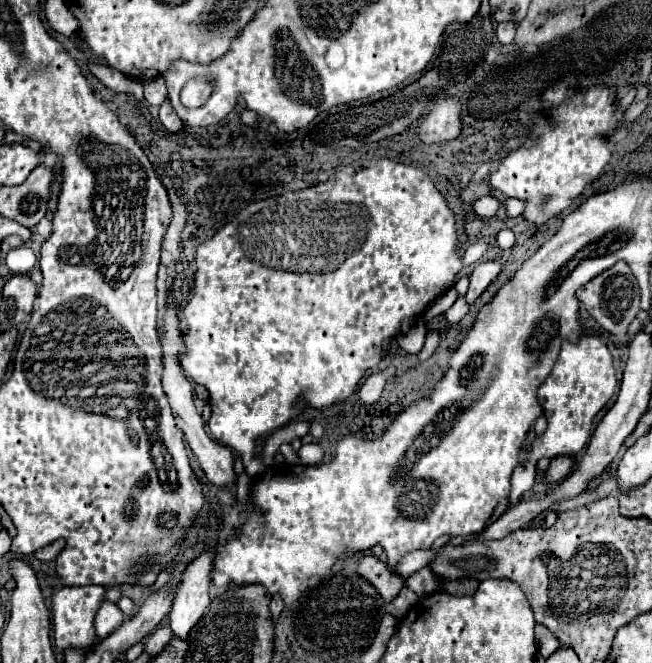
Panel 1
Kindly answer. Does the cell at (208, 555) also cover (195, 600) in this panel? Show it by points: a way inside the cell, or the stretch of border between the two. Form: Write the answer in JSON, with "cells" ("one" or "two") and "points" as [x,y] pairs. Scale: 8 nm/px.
{"cells":"one","points":[[194,578]]}

